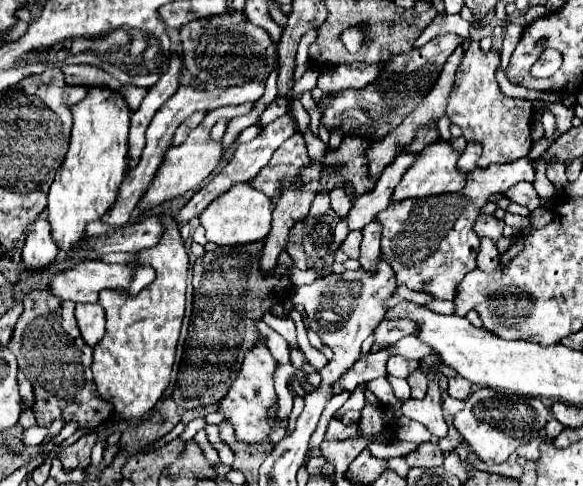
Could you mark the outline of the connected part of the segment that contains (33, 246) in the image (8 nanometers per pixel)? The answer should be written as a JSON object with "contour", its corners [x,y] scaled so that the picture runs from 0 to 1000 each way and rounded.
{"contour":[[[156,179],[153,200],[125,216],[122,228],[125,228],[122,298],[108,340],[94,360],[94,372],[87,377],[81,405],[81,447],[70,442],[50,467],[36,516],[36,545],[43,558],[87,549],[98,537],[101,516],[115,516],[115,525],[129,516],[132,500],[139,500],[139,492],[149,488],[146,479],[149,459],[170,455],[194,426],[194,418],[201,414],[208,372],[214,368],[218,270],[221,270],[221,220],[214,216],[214,204],[187,183]]]}

